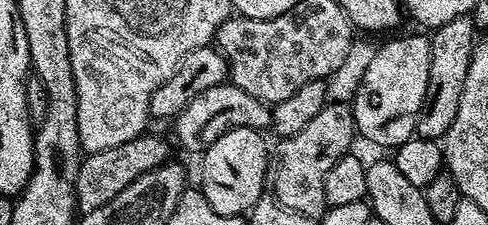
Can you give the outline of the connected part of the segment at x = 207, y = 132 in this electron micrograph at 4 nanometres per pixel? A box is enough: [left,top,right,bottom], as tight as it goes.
[174,81,272,153]

